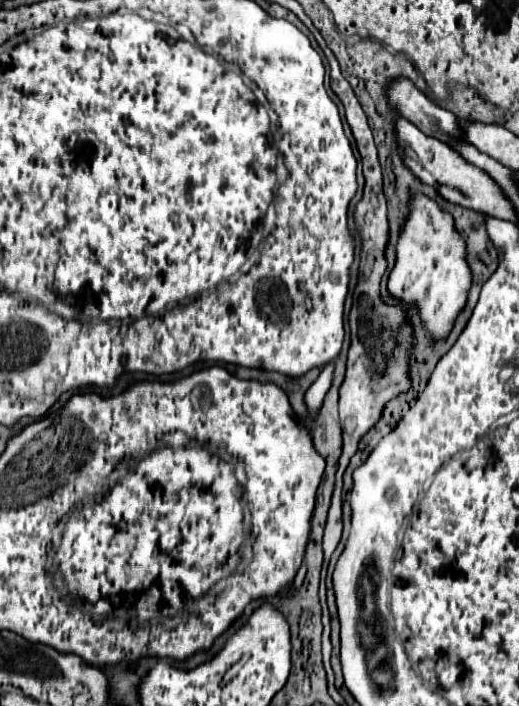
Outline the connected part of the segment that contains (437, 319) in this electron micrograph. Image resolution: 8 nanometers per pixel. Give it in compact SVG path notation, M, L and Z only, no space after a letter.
M416 196L416 200L412 200L412 214L404 222L396 248L396 266L388 280L390 294L408 304L416 304L428 332L436 338L448 336L452 322L466 304L472 276L466 264L466 246L454 230L452 216L448 216L434 200Z

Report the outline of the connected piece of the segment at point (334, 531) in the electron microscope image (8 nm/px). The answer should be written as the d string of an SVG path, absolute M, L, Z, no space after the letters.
M340 478L336 480L336 488L334 488L334 496L332 496L332 506L328 512L328 522L326 522L326 530L324 530L324 570L328 568L330 556L336 550L340 536L342 536L342 482Z

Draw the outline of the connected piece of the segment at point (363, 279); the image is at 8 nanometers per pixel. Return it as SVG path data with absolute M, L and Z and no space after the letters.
M332 56L330 66L330 88L332 92L342 100L346 110L346 122L352 128L352 134L356 138L356 146L362 158L362 170L366 178L364 186L364 198L356 204L356 222L362 232L364 248L362 248L362 264L360 264L360 278L358 286L354 290L354 308L350 312L350 352L348 352L348 366L346 366L346 378L340 386L340 420L344 420L342 428L342 456L340 464L348 464L348 456L354 456L358 450L356 436L360 436L360 428L356 428L356 420L380 420L386 404L400 396L402 392L408 392L412 386L410 380L410 352L414 346L414 328L408 320L408 306L390 306L380 296L380 282L386 274L388 262L386 262L386 244L390 238L390 226L388 226L388 208L386 198L382 192L382 168L378 162L378 150L372 138L372 130L368 126L366 114L352 92L352 86L342 76L342 72L336 68L338 62Z

